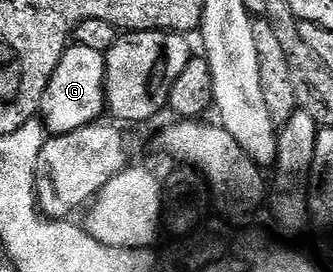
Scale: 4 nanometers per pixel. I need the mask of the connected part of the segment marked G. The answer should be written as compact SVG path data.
M71 45L52 72L50 83L42 96L40 118L45 129L51 135L67 134L81 126L97 123L101 119L98 117L104 114L105 106L104 66L100 55L92 48Z

